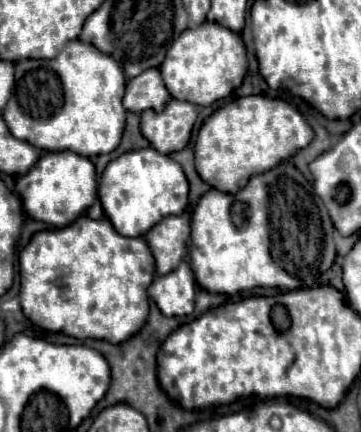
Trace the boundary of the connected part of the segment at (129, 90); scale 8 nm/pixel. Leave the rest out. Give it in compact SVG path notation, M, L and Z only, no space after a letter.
M148 69L142 75L128 81L122 105L126 107L126 111L142 113L146 109L162 111L168 101L170 101L170 93L162 83L160 71Z

